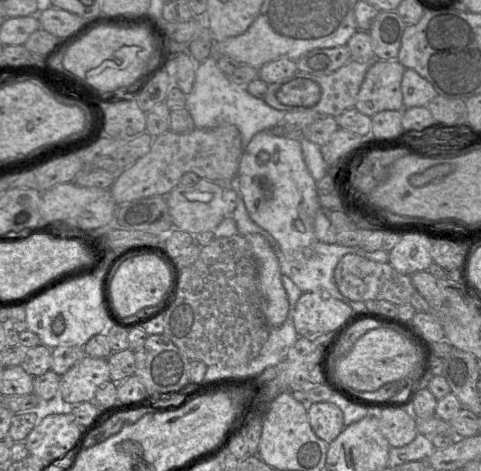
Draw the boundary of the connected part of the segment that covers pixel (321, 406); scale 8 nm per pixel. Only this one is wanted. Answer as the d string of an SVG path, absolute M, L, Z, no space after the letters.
M334 402L307 404L310 425L318 438L333 442L345 428L343 411Z

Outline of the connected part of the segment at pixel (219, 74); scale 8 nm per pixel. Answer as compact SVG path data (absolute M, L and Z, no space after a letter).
M213 54L200 62L197 67L192 90L186 97L186 109L189 111L196 128L210 129L222 124L235 125L241 134L242 153L255 134L271 130L287 113L269 106L264 99L251 95L246 87L231 82L218 67L217 54Z

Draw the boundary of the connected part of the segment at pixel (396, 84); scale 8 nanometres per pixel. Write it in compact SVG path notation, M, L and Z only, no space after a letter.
M375 59L365 74L354 107L370 117L383 110L403 111L401 80L405 69L398 59Z

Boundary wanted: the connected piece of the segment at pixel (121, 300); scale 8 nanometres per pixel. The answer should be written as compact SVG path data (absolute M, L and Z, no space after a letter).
M141 255L128 259L116 271L111 283L115 310L122 316L135 316L149 309L160 308L173 281L171 268L155 255Z

